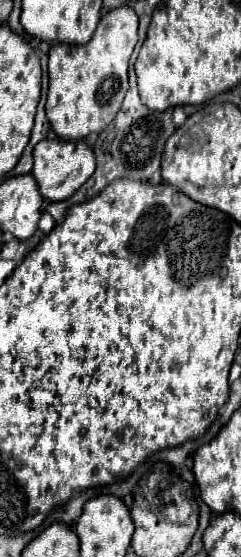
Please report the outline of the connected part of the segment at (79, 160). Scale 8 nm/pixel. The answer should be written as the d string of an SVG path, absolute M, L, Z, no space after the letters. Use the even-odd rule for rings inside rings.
M44 138L34 146L34 168L32 176L38 182L42 198L50 202L60 202L70 198L96 170L96 158L92 146L86 140L60 140Z

